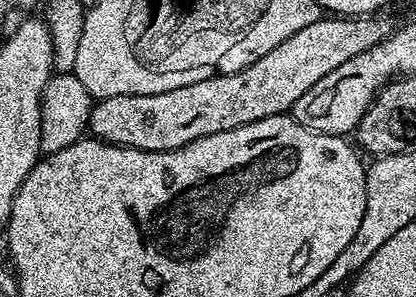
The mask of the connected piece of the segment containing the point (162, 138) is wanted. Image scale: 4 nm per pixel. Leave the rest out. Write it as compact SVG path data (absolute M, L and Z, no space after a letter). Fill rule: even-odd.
M323 16L315 20L315 24L307 24L307 28L299 28L299 32L295 32L295 36L287 36L287 40L279 44L279 48L271 48L267 56L259 56L255 64L239 72L216 74L213 78L199 80L183 88L171 88L171 92L100 99L90 112L88 133L103 142L114 142L117 146L130 146L136 150L174 150L183 148L183 144L191 144L191 140L215 136L215 132L227 132L231 128L263 120L267 116L292 111L295 100L299 100L299 96L303 96L307 88L319 84L319 80L327 76L327 72L335 72L335 68L339 68L339 64L347 64L351 56L360 56L362 52L375 48L375 44L379 44L384 38L392 36L395 22L381 17L385 16Z

